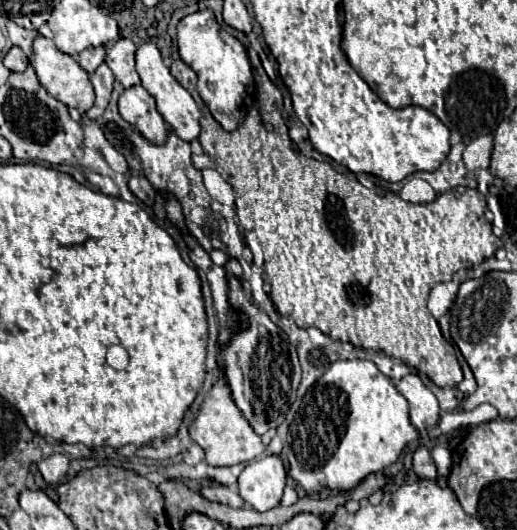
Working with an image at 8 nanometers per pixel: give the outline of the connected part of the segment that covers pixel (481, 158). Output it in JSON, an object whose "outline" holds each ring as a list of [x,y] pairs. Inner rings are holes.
{"outline":[[[479,135],[473,139],[465,151],[463,151],[463,163],[467,169],[489,169],[489,159],[493,151],[493,137],[491,135]]]}

